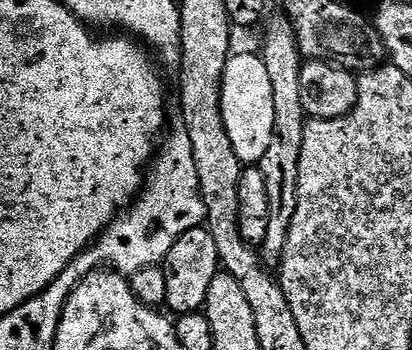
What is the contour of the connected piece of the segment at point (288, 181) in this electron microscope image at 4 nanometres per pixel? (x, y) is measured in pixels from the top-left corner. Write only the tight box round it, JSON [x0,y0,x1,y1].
[257,16,309,263]

